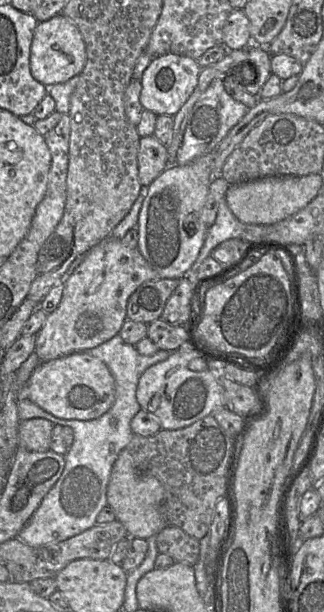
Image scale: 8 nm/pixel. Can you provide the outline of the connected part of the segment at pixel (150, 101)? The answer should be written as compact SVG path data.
M166 54L153 58L141 78L141 105L157 116L175 116L197 87L200 72L197 60L187 56Z

